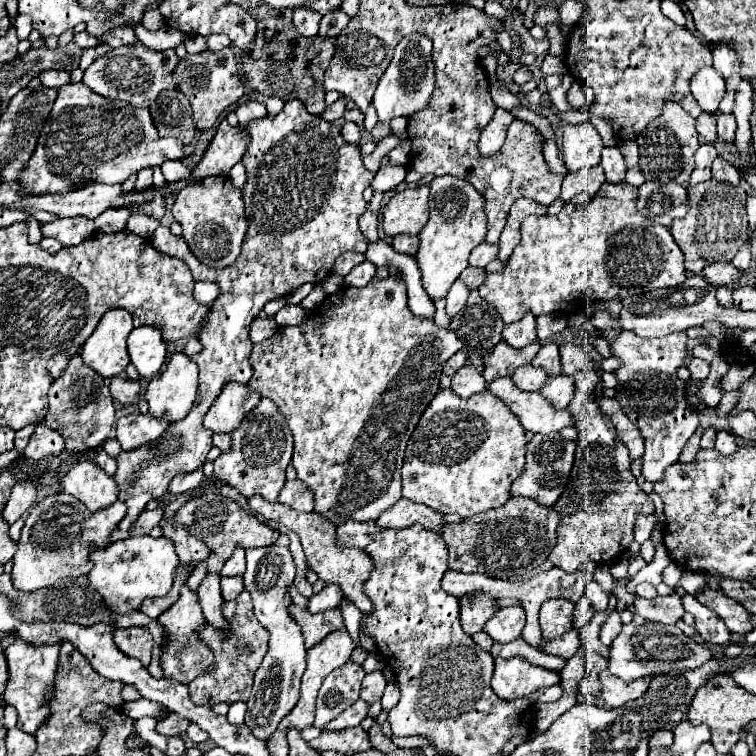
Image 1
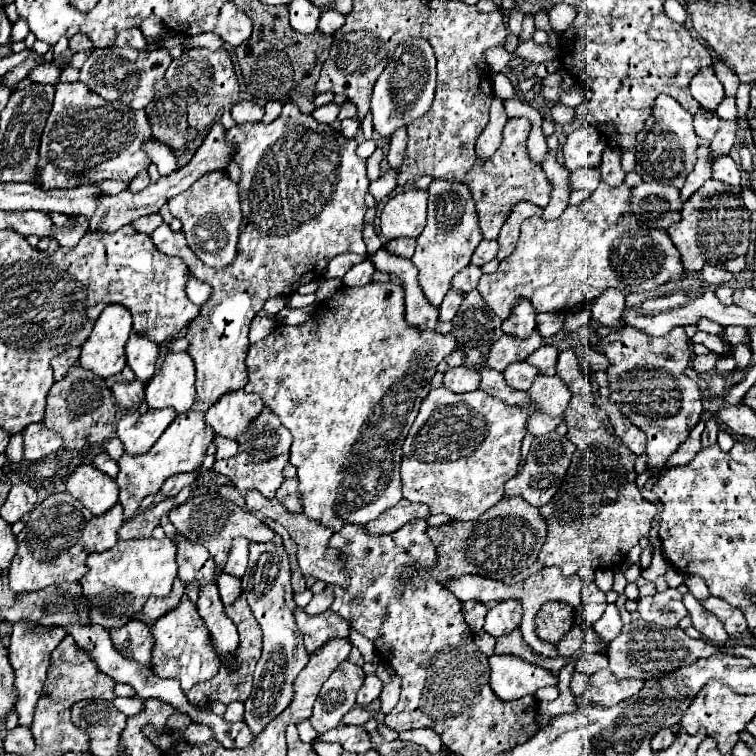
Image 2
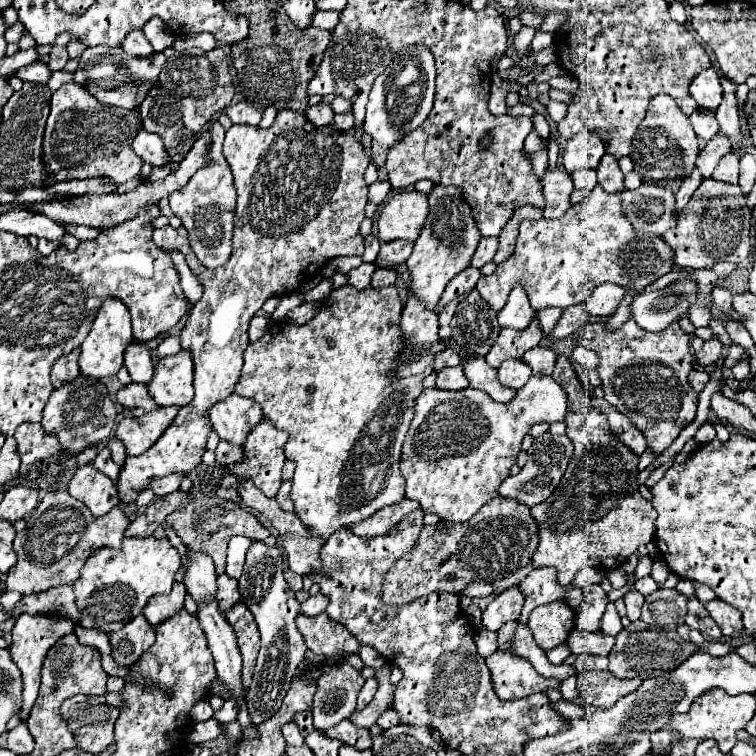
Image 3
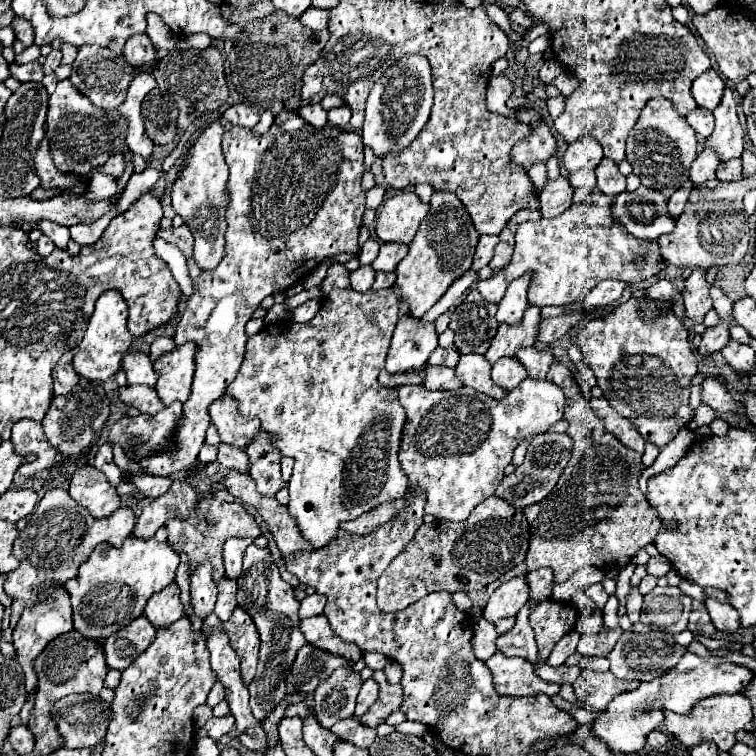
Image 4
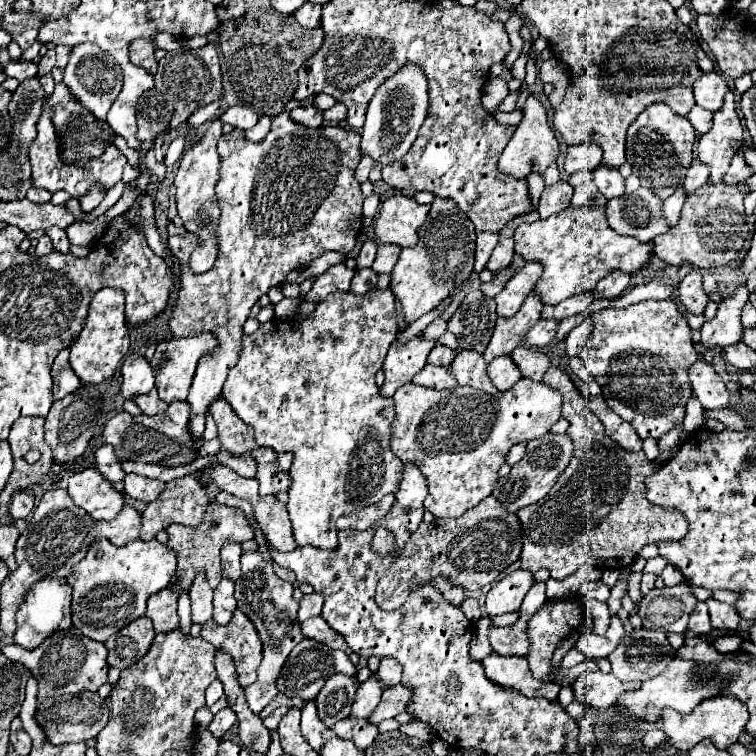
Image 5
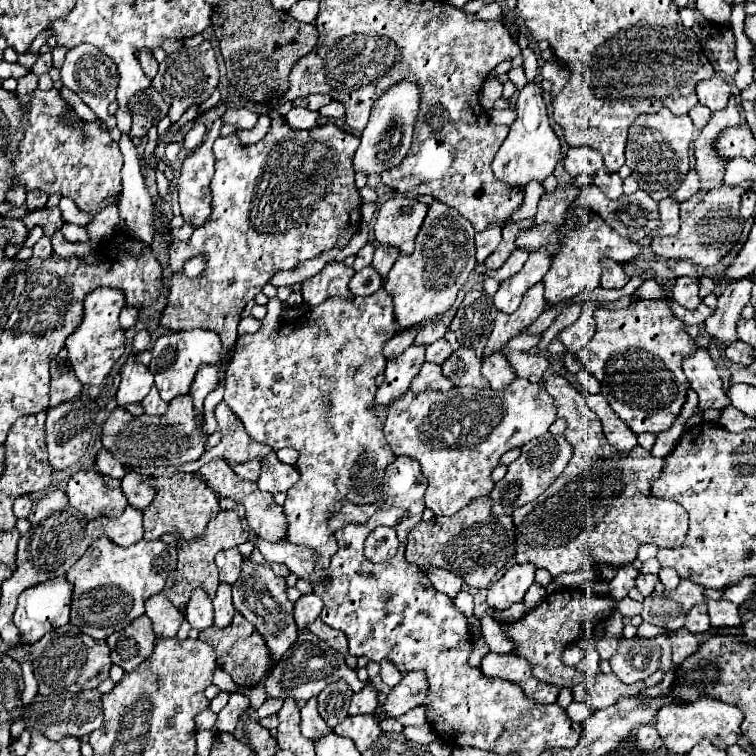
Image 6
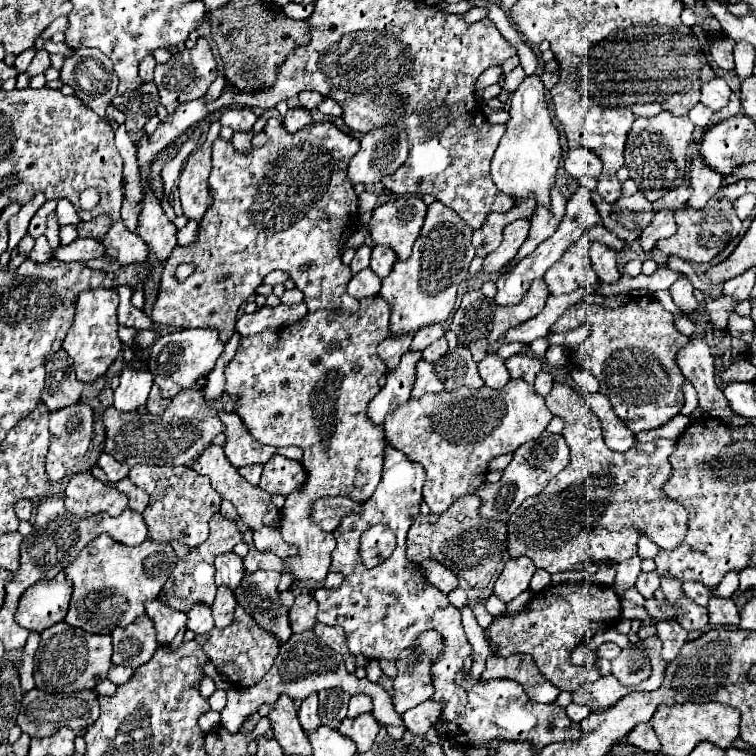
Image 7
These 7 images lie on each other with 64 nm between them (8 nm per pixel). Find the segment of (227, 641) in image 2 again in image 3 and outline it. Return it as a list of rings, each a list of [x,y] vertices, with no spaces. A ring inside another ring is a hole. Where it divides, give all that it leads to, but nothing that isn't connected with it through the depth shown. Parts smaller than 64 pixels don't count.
[[[212,600],[208,604],[202,604],[198,608],[198,620],[200,620],[200,626],[204,628],[206,632],[206,638],[208,638],[208,648],[214,656],[214,662],[216,662],[216,672],[220,676],[220,680],[224,680],[224,684],[232,690],[234,698],[240,706],[240,712],[238,712],[238,722],[244,724],[244,740],[250,740],[252,736],[256,736],[256,728],[252,728],[250,720],[248,720],[248,710],[246,710],[246,700],[244,700],[244,686],[242,686],[242,680],[240,680],[240,666],[242,666],[242,658],[240,658],[240,650],[238,650],[238,642],[236,642],[236,632],[234,628],[228,624],[228,620],[222,616],[220,608],[218,608],[218,602]]]

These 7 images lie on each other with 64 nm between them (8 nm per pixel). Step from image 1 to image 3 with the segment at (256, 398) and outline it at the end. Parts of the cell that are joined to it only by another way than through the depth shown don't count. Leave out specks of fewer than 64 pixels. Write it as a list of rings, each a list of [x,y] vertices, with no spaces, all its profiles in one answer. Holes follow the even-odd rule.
[[[232,394],[222,402],[216,402],[210,408],[208,418],[214,432],[222,440],[242,444],[248,432],[262,420],[262,408],[256,404],[256,400]]]

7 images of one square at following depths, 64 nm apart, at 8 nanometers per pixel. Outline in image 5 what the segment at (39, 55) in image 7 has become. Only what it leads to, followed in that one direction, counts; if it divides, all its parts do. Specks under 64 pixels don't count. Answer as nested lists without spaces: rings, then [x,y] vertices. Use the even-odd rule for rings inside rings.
[[[50,50],[44,58],[42,58],[42,62],[38,64],[38,72],[40,72],[40,76],[44,76],[44,74],[50,74],[50,70],[56,66],[56,52],[54,50]]]

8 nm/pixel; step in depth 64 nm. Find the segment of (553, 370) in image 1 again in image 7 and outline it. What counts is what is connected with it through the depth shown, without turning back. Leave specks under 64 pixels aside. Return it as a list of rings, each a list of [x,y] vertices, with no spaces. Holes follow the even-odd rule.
[[[528,352],[510,356],[506,360],[506,368],[508,368],[510,376],[512,378],[522,378],[522,380],[526,380],[530,384],[534,382],[534,378],[542,370],[542,366],[544,366],[544,360],[536,358],[534,354],[528,354]]]

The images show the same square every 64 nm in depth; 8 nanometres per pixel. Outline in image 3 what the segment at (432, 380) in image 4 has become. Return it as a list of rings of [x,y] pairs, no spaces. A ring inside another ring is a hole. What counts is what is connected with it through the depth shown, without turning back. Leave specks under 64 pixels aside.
[[[456,366],[456,368],[444,368],[444,370],[440,370],[436,386],[440,386],[442,390],[464,390],[464,388],[470,386],[470,382],[464,376],[462,366]]]

